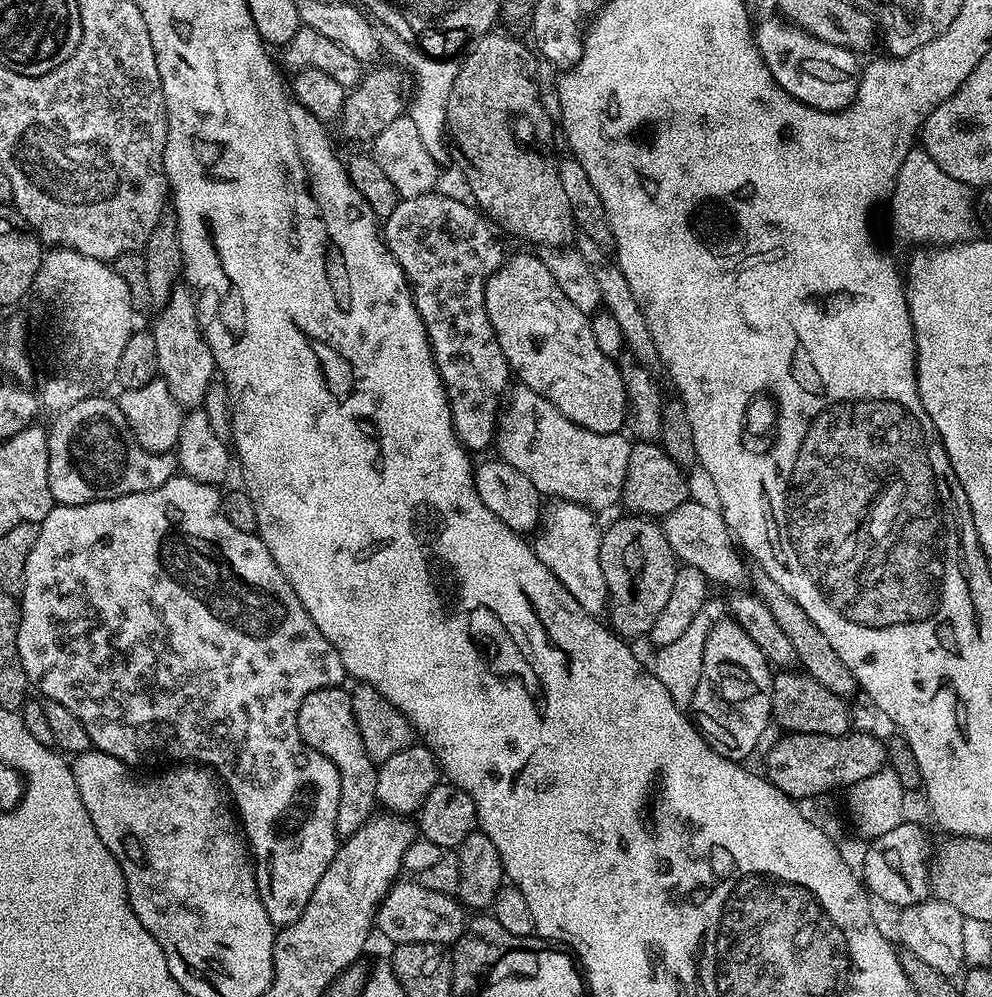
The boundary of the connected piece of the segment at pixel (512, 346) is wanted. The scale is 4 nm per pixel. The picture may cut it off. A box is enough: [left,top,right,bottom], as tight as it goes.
[486,252,628,436]

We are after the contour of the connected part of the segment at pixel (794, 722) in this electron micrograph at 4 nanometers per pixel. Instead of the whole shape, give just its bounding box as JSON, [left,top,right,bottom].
[772,670,853,736]

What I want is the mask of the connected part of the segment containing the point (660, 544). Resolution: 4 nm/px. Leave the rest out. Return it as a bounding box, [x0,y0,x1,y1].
[600,514,678,638]

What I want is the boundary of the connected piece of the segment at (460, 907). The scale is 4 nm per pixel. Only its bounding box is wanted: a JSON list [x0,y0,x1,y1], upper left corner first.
[375,878,466,946]

